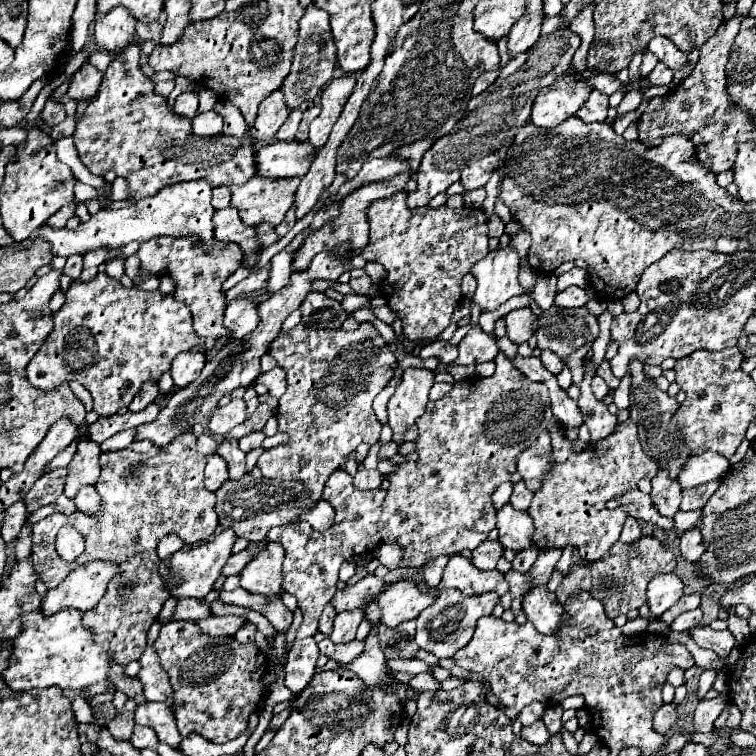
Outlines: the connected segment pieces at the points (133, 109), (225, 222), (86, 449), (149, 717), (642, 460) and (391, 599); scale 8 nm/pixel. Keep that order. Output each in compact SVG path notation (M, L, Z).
M134 44L128 46L128 50L116 54L112 64L104 72L104 80L96 96L88 102L82 114L78 112L74 114L76 128L72 140L82 164L92 174L106 174L108 170L114 170L118 176L128 178L130 182L128 196L136 200L158 194L162 188L184 180L206 180L212 186L236 186L252 178L256 174L256 166L254 166L254 150L250 146L250 136L232 138L232 136L218 134L212 138L200 138L198 142L198 138L192 134L190 120L176 118L166 106L166 98L154 94L154 84L142 74L138 58L140 58L140 46Z
M224 208L214 212L214 238L222 242L236 242L246 254L244 266L252 266L258 254L258 242L254 240L256 228L254 226L244 226L244 222L238 216L236 208Z
M80 426L78 428L78 450L76 450L72 462L66 466L68 476L66 476L66 484L64 484L64 494L68 498L72 498L72 494L76 494L76 490L80 486L96 484L96 480L100 476L98 458L100 458L100 446L96 442L92 442L86 434L86 428Z
M164 702L138 704L134 720L136 720L136 724L152 728L158 734L160 742L164 742L164 744L168 744L172 748L178 748L182 736L180 736L178 728L176 728L176 720L174 720L170 708Z
M632 418L618 424L604 440L588 442L582 452L574 450L574 440L566 438L560 422L552 422L548 432L554 448L554 470L546 474L542 488L534 494L528 508L528 514L534 520L534 542L540 550L572 544L580 550L584 560L596 562L618 540L628 518L622 506L608 508L606 502L624 496L628 490L636 488L642 478L652 478L658 472L658 464L642 450L638 424Z
M396 582L390 584L386 592L382 592L374 600L382 612L380 622L394 628L406 620L418 618L418 614L434 602L434 596L422 594L412 582Z

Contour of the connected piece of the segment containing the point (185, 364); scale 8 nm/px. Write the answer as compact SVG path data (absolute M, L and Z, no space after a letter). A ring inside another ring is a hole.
M188 350L188 352L178 354L178 356L172 360L172 368L170 368L174 386L184 388L184 386L188 386L192 380L196 380L198 374L200 374L200 370L204 368L204 362L206 362L206 354L202 354L202 352Z

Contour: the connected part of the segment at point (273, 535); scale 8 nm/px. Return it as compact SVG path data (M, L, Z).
M338 470L336 474L332 474L332 478L328 478L328 482L324 486L322 498L328 500L336 510L334 524L328 530L318 532L318 530L312 530L312 526L307 522L294 522L294 524L272 528L268 532L268 540L280 542L286 550L286 558L282 564L282 588L296 596L298 606L304 614L304 622L298 628L296 640L288 654L288 666L284 668L284 672L286 672L284 682L292 692L304 690L316 672L316 660L318 660L320 652L314 642L314 634L318 632L318 618L320 618L324 606L332 600L332 596L336 592L340 564L344 560L356 560L356 558L372 552L380 542L376 522L380 518L382 500L384 500L386 490L382 490L382 488L358 490L352 479L346 470Z

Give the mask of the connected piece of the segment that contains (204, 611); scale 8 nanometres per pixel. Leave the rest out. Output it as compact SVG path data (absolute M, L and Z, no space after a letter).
M180 598L174 614L176 620L200 620L208 616L210 616L210 608L196 598Z

